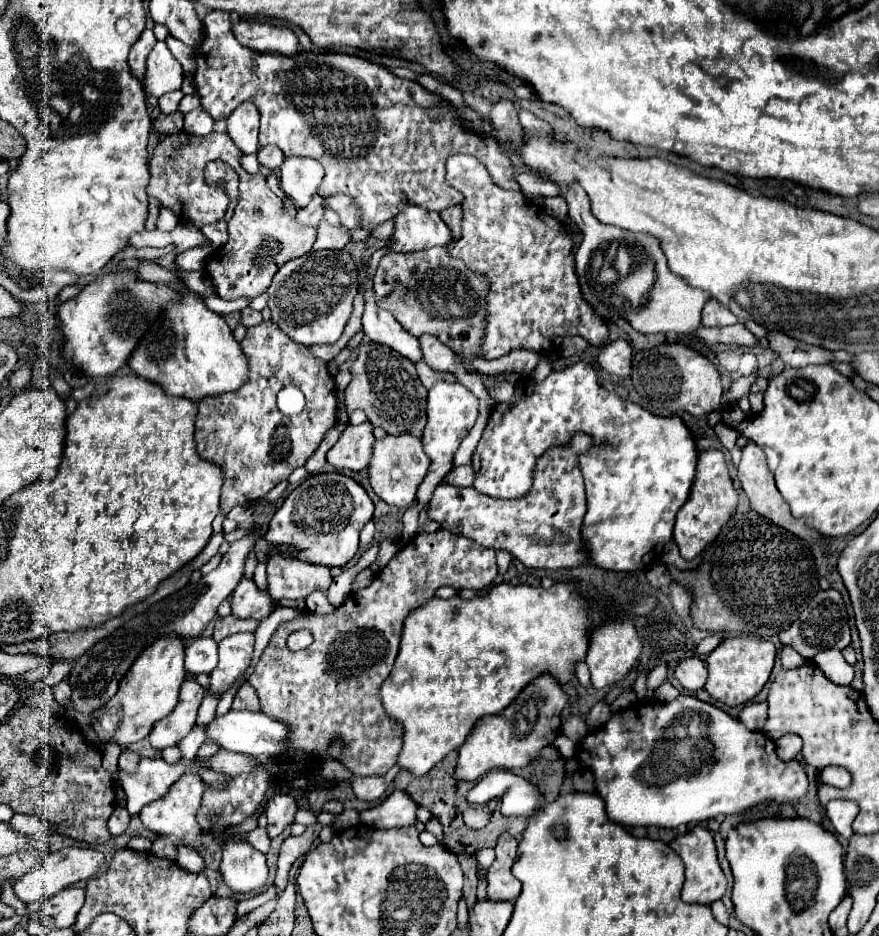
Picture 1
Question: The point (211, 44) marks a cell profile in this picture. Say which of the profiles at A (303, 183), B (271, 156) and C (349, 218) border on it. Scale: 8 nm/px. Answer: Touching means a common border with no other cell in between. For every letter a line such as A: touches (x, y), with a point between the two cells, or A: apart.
A: touches (317, 161)
B: touches (274, 146)
C: touches (353, 203)

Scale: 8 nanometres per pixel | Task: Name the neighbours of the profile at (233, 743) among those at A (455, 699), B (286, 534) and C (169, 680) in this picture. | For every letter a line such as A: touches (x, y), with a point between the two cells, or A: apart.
A: apart
B: apart
C: apart

